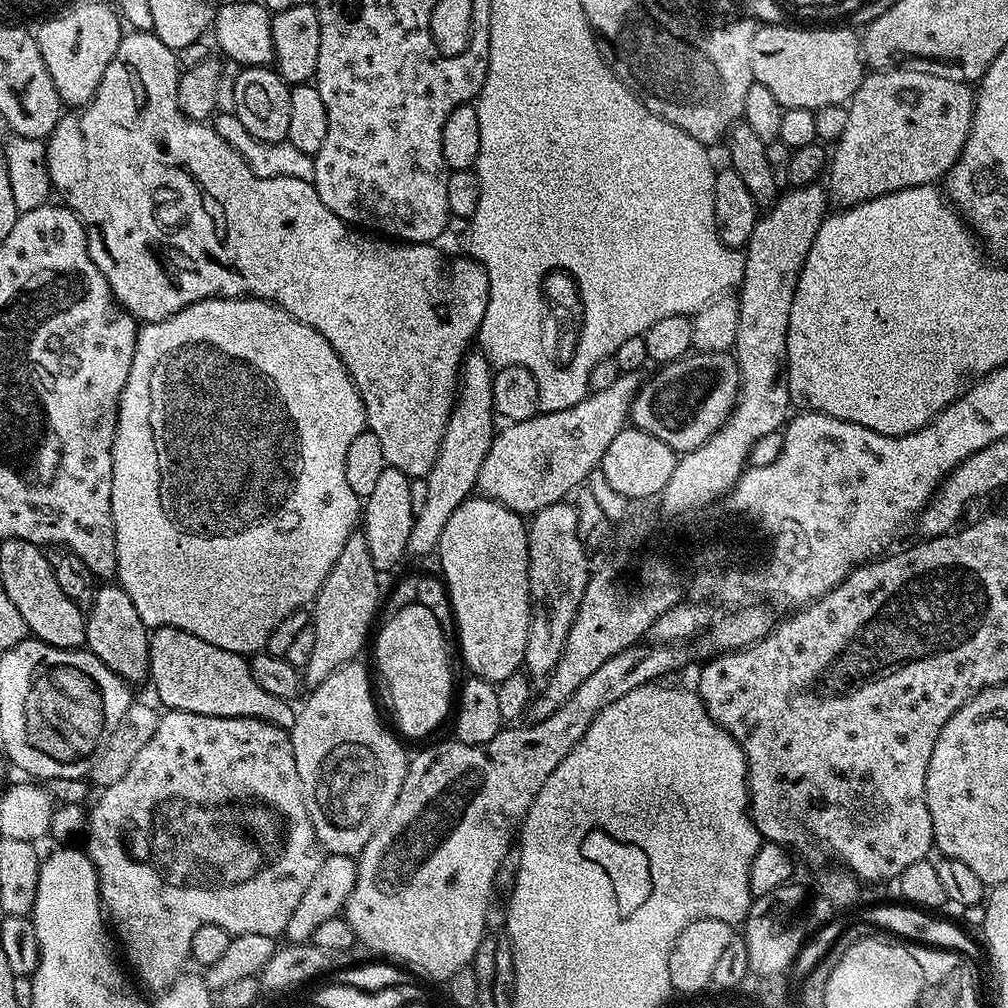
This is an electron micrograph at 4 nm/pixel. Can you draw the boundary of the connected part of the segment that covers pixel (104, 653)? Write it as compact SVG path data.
M104 582L96 588L96 597L92 599L92 607L87 609L84 622L84 644L87 651L92 652L114 674L118 674L129 685L136 686L139 680L147 681L148 671L148 637L149 629L144 627L138 610L134 610L134 602L130 602L130 594L116 582Z

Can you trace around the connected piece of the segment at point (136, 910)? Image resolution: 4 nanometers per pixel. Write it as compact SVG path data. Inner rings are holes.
M165 711L158 722L158 730L154 730L154 738L150 738L150 742L146 742L142 750L138 750L138 758L130 762L130 770L126 770L122 778L111 781L105 788L108 789L97 798L96 805L88 812L86 851L96 867L96 877L100 883L100 903L114 929L115 939L122 945L122 956L126 964L128 959L127 967L136 971L137 981L140 979L146 987L156 988L155 990L170 987L176 977L181 975L183 968L180 967L189 963L190 938L194 938L194 930L198 930L198 926L222 926L222 930L231 932L233 936L284 936L286 922L290 922L290 914L294 914L294 909L302 894L306 894L310 882L314 882L314 874L318 874L318 866L324 861L325 853L304 805L291 735L281 725L259 720L257 716L211 716Z

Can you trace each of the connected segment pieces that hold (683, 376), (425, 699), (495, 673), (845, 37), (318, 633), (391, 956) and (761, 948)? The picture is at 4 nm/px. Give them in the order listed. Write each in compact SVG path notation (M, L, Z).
M702 352L699 354L689 354L683 360L676 360L673 364L663 365L659 369L657 376L652 376L643 381L639 387L639 391L631 402L630 420L635 427L641 428L643 432L649 432L652 436L657 436L662 442L666 442L666 446L670 446L673 452L683 454L692 452L695 448L701 448L711 436L716 433L719 428L728 421L728 417L732 415L732 407L736 405L736 395L738 394L738 386L740 385L740 371L736 369L736 361L727 352Z
M404 603L381 626L380 633L379 628L375 633L376 668L388 687L399 735L416 740L430 735L447 716L449 719L454 704L454 684L452 688L452 664L448 661L448 640L444 637L446 629L426 606Z
M469 498L461 502L458 510L450 514L450 522L440 535L438 553L441 558L442 579L448 590L448 598L452 601L452 615L454 617L455 631L460 631L460 652L468 663L468 672L471 675L479 676L481 680L499 682L510 678L510 674L521 671L524 663L524 651L528 641L528 621L530 619L530 601L528 599L528 524L525 517L519 512L502 506L496 500L487 498Z
M787 23L765 24L752 33L750 62L755 83L766 86L774 98L778 98L781 108L818 109L835 104L847 105L858 90L866 75L866 61L862 55L862 40L848 28L828 28L832 26L809 26L797 28Z
M362 538L347 540L344 552L338 554L338 562L334 562L330 574L326 574L310 608L310 627L316 645L306 669L309 685L321 684L323 680L330 678L330 674L334 674L336 668L353 663L359 657L356 655L363 650L364 643L367 640L369 643L370 633L373 631L372 619L375 618L376 607L380 604L380 584L376 579L378 573L366 542Z
M637 642L632 647L614 654L614 658L606 658L606 662L602 662L602 666L598 666L598 670L594 670L594 674L590 674L590 678L586 678L586 682L582 682L582 686L578 686L578 690L574 690L574 694L570 694L570 698L566 698L566 702L562 702L562 706L558 706L558 710L554 710L554 714L545 716L542 720L528 722L525 728L516 728L520 726L501 727L500 733L494 738L490 738L490 742L485 744L463 744L461 740L449 738L445 744L432 744L429 748L422 749L417 756L413 755L408 762L408 773L402 782L402 790L398 794L390 814L386 814L382 826L372 835L370 842L366 842L366 846L360 851L356 860L356 881L354 888L350 890L348 901L344 904L342 915L350 922L357 941L361 945L365 944L370 951L377 952L375 954L377 957L399 962L409 969L417 968L422 975L429 976L432 980L440 980L440 982L448 981L454 974L458 974L458 970L469 967L488 928L488 909L493 903L492 896L494 897L494 874L498 874L500 863L509 856L511 848L508 847L511 844L513 847L520 831L520 825L523 824L524 816L530 810L538 790L542 790L542 786L546 786L546 778L550 778L550 774L554 774L558 762L562 762L562 758L566 758L566 754L570 754L576 748L576 745L586 734L590 722L594 722L594 718L599 712L606 710L606 706L618 702L618 698L630 694L630 690L643 684L659 681L664 678L667 672L682 667L687 662L688 656L680 648L683 647L677 646L675 643Z
M797 882L776 887L770 894L757 896L748 908L748 917L742 925L742 939L748 951L748 971L753 977L787 973L792 967L806 934L798 926L786 924L786 913L794 913L804 900L804 888Z

